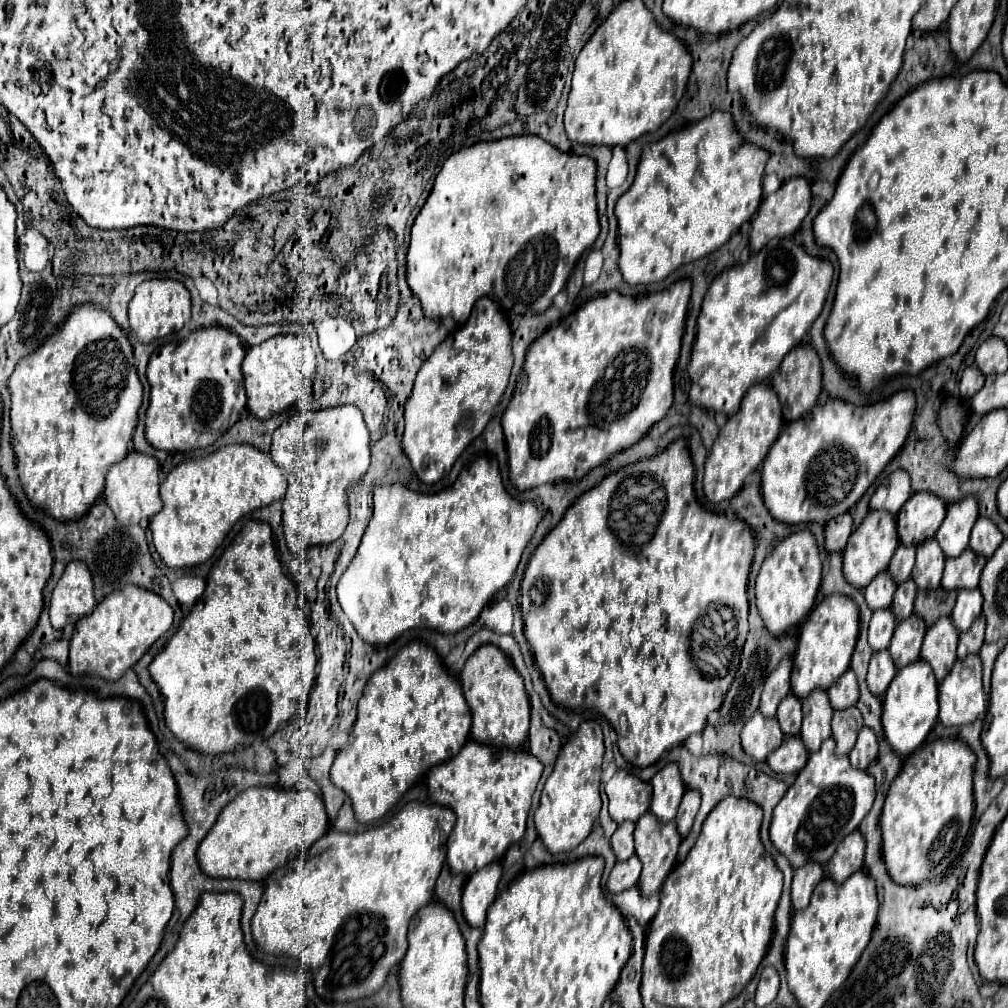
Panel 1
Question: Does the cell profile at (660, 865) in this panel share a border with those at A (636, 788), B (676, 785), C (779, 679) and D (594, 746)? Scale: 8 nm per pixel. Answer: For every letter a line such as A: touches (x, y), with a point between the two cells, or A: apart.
A: touches (642, 815)
B: touches (658, 819)
C: apart
D: apart

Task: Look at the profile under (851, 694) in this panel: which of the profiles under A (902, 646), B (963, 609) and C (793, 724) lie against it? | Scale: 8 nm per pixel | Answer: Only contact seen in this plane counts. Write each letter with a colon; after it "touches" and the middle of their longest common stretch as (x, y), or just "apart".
A: apart
B: apart
C: apart

